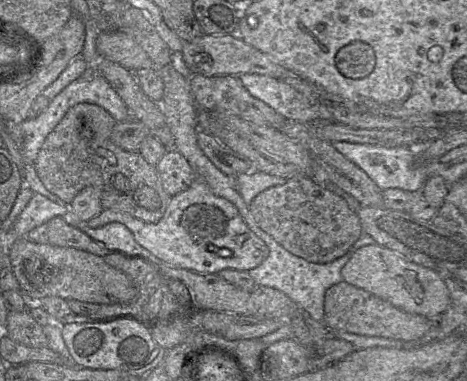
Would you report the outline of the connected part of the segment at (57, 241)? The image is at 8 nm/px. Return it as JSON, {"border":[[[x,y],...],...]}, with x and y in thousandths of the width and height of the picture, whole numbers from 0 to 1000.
{"border":[[[131,567],[107,575],[99,588],[109,643],[163,651],[218,675],[248,661],[236,659],[216,635],[206,635],[173,601],[150,591]]]}

